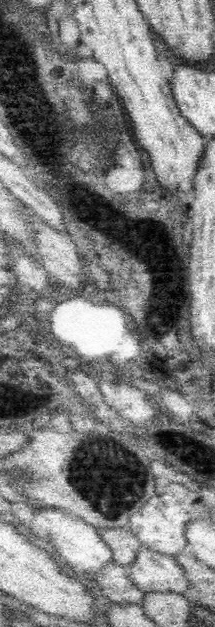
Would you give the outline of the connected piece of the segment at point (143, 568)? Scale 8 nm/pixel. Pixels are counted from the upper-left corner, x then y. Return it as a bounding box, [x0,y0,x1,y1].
[124,545,186,592]

